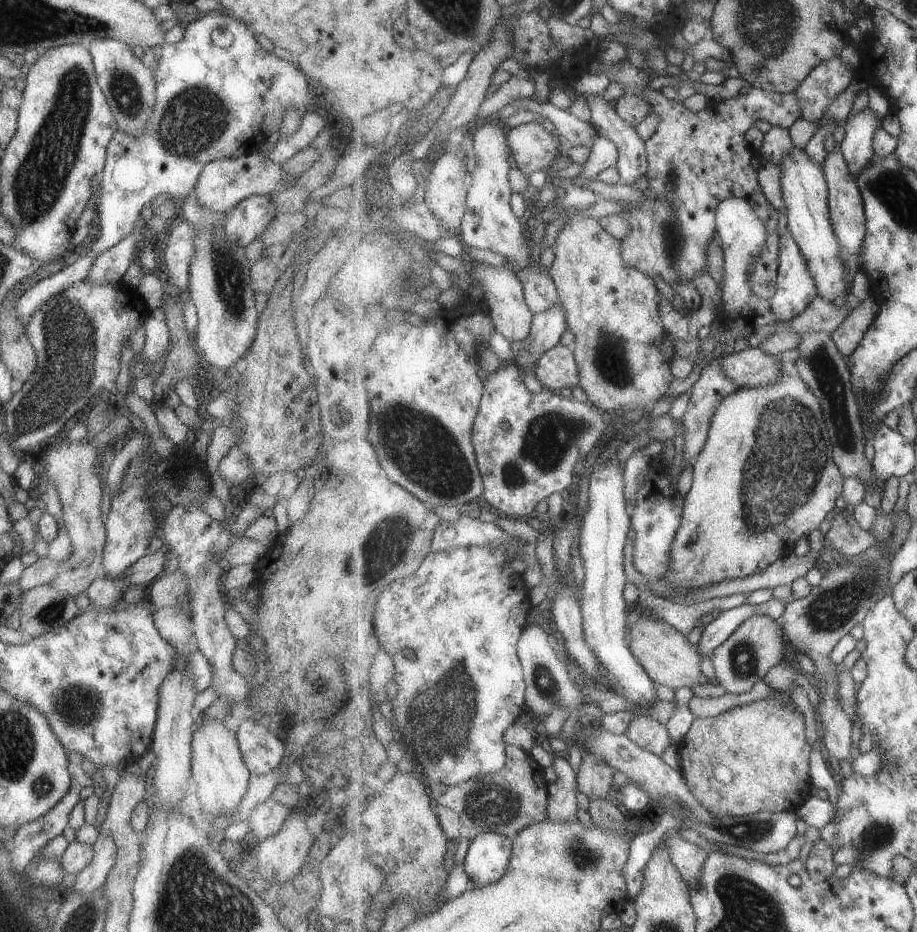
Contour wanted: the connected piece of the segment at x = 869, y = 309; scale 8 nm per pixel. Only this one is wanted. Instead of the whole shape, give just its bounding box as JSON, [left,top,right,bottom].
[833,297,881,357]

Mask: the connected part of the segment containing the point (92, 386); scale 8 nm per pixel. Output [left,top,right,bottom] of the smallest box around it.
[3,279,148,455]

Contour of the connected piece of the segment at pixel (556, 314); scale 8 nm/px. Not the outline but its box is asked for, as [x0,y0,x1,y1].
[514,302,568,372]

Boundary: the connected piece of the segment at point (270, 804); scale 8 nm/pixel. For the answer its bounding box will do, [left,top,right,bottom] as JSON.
[247,798,289,842]

